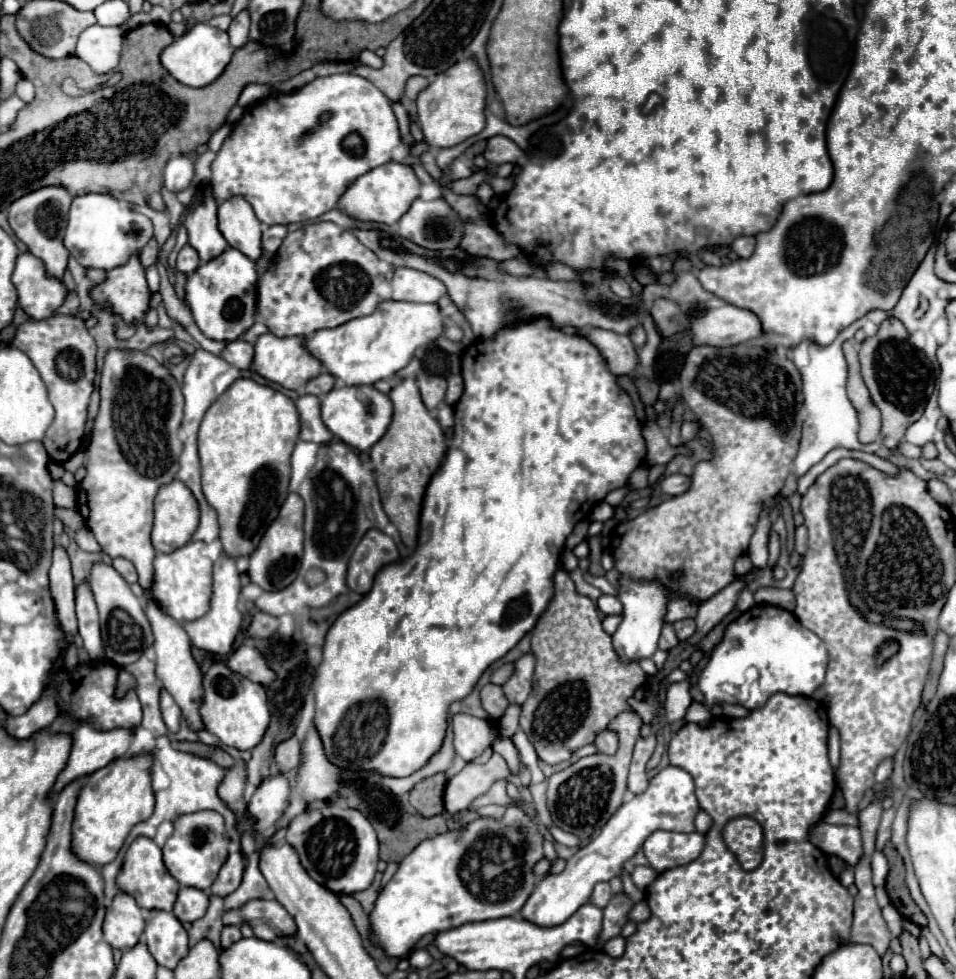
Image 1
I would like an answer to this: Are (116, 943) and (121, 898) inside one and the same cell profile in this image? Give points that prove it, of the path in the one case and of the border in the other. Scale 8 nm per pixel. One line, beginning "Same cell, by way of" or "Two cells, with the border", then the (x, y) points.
Same cell, by way of (121, 939)

